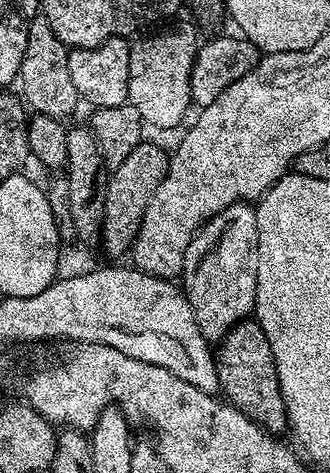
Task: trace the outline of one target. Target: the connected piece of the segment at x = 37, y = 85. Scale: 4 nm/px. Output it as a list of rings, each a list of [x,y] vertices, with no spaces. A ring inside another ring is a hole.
[[[43,16],[33,18],[28,29],[26,40],[26,52],[20,65],[18,75],[18,87],[24,93],[23,101],[27,103],[37,114],[45,114],[51,118],[67,119],[67,114],[75,108],[78,103],[78,95],[74,88],[74,80],[70,80],[70,68],[68,67],[69,47],[54,36],[54,28]]]

